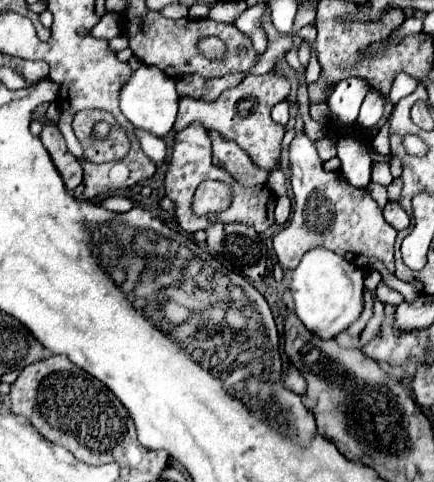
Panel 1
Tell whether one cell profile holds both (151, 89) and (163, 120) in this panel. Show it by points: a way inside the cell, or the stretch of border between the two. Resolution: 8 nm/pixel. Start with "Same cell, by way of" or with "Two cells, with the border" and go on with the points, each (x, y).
Same cell, by way of (151, 107)

